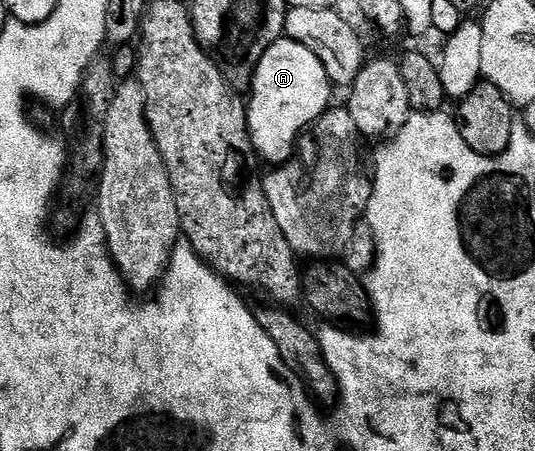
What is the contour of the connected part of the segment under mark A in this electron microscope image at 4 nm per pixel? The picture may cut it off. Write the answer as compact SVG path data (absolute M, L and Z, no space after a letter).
M276 40L263 54L253 73L253 87L247 96L249 133L260 159L289 162L294 159L293 147L305 127L316 125L319 117L329 111L334 85L329 82L323 62L299 42Z

